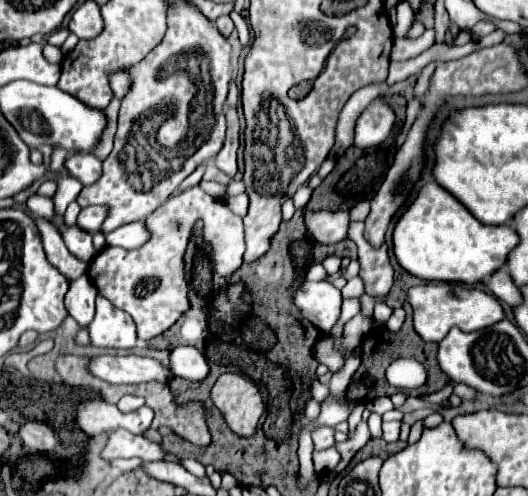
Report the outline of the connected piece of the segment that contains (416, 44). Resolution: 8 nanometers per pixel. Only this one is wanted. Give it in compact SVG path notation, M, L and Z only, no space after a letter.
M427 29L419 39L394 39L390 59L405 61L417 57L435 43L435 31Z

